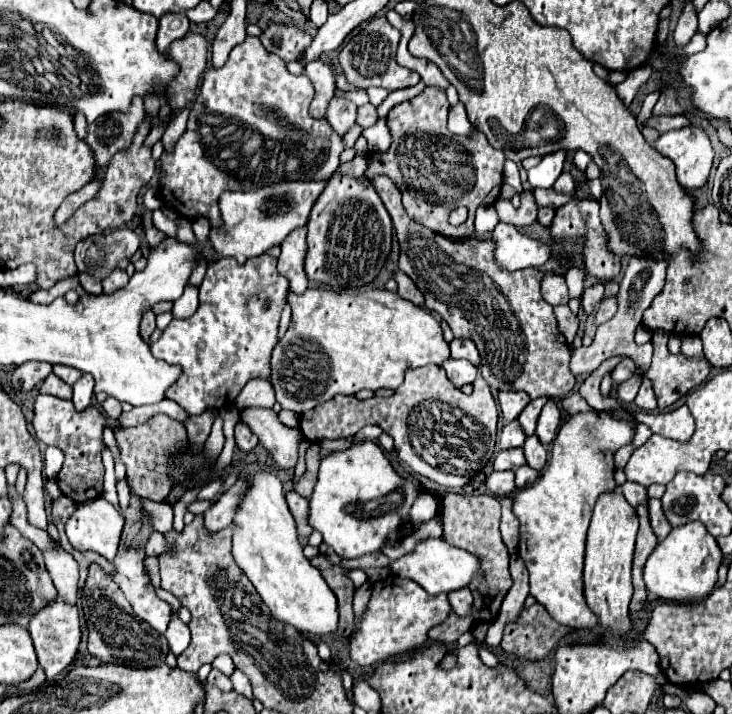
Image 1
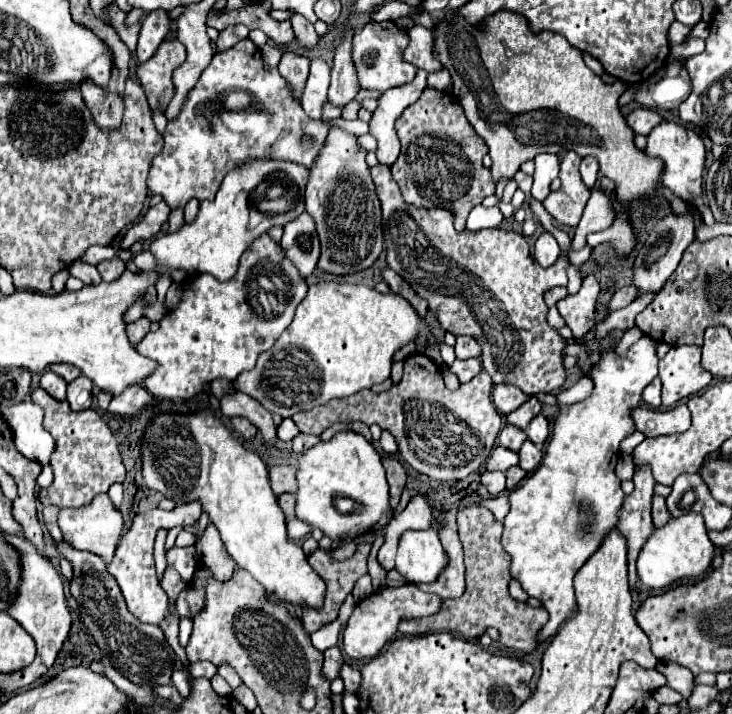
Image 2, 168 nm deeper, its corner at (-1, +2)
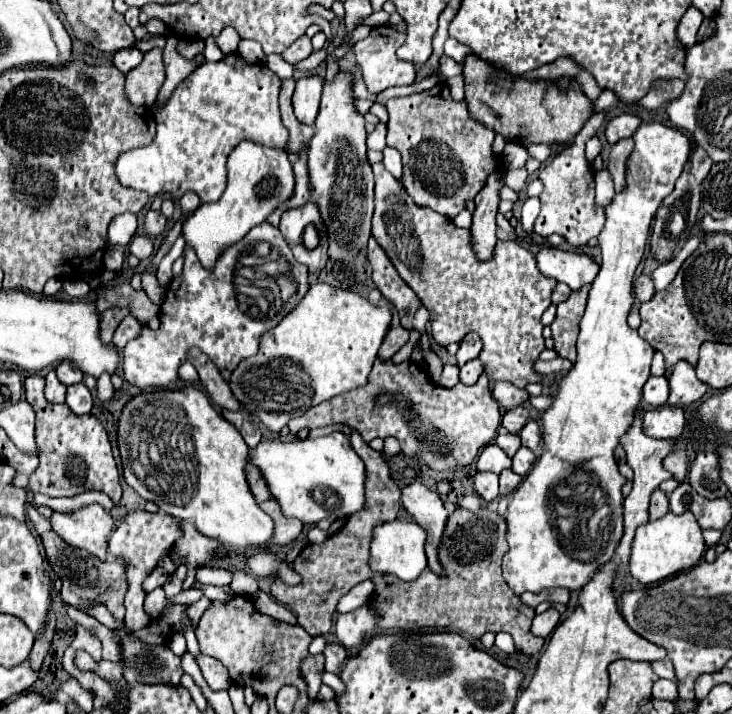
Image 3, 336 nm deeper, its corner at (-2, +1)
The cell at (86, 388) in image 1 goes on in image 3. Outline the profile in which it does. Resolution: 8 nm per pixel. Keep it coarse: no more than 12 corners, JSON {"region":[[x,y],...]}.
{"region":[[84,383],[68,387],[66,405],[76,415],[92,409],[92,397]]}

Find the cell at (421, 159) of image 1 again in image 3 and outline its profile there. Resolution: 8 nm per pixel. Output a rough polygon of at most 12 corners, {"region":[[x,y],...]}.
{"region":[[446,83],[388,99],[402,185],[452,219],[502,167]]}

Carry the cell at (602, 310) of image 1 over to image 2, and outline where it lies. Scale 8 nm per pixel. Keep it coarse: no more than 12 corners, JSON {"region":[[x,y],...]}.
{"region":[[633,286],[613,292],[607,308],[619,310],[635,300]]}

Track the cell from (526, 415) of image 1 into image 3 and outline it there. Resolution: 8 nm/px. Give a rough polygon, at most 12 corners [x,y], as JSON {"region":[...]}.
{"region":[[526,407],[504,413],[502,427],[508,433],[518,433],[530,417]]}

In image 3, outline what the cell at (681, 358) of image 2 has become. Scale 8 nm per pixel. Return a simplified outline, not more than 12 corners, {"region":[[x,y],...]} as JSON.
{"region":[[680,361],[670,375],[668,405],[690,405],[704,397],[692,365]]}

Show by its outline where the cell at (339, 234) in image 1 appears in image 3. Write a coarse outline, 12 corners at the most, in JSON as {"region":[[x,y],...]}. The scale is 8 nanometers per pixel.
{"region":[[354,75],[324,83],[308,149],[332,261],[364,253],[374,175]]}

